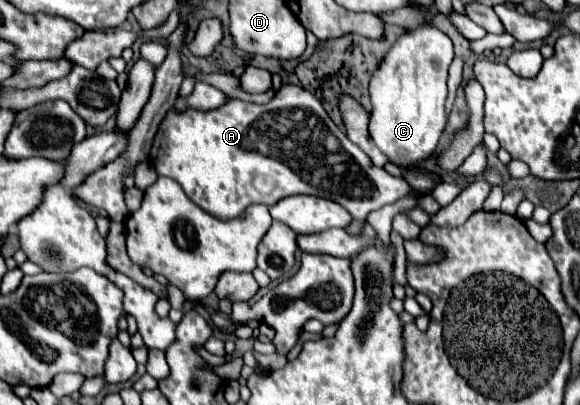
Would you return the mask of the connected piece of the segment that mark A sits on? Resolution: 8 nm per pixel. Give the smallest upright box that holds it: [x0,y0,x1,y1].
[149,84,423,222]

